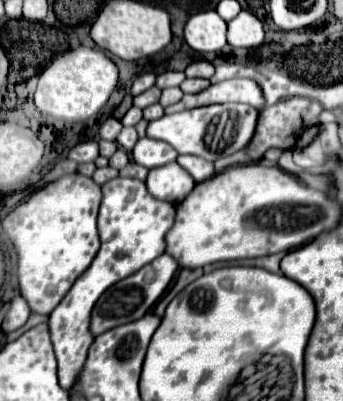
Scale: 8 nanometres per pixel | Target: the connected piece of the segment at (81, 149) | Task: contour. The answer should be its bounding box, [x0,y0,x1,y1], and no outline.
[69,141,99,163]

